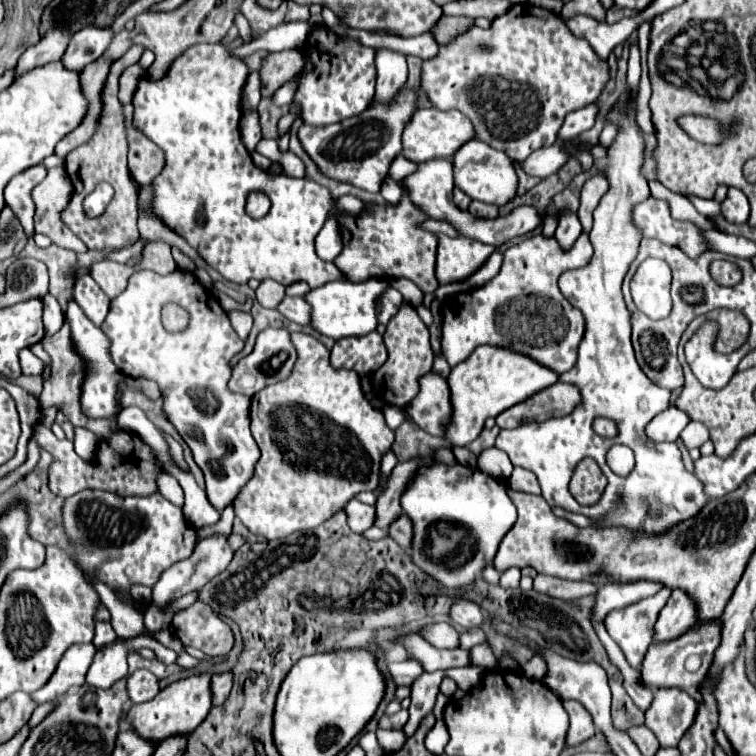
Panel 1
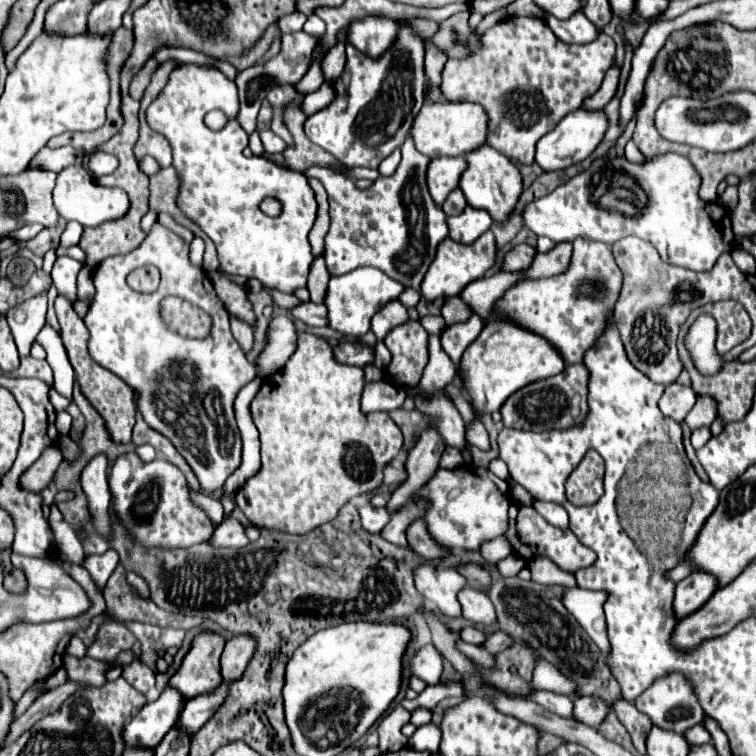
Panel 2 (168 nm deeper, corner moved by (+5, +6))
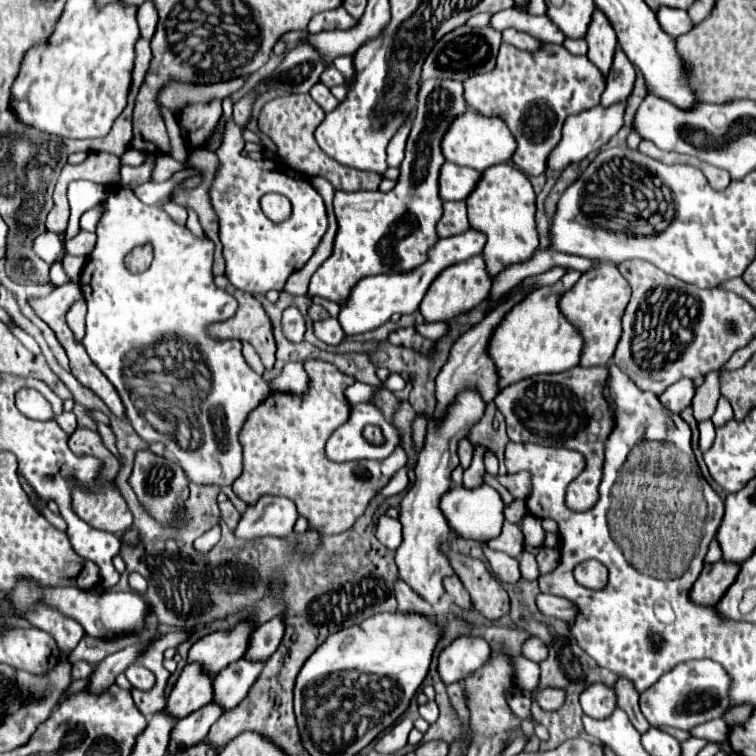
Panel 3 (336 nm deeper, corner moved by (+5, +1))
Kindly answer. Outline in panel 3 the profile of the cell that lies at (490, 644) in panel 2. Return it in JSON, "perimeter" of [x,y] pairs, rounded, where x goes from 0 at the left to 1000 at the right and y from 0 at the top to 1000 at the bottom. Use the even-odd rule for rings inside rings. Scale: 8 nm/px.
{"perimeter":[[[701,843],[701,845],[693,851],[690,861],[693,861],[693,866],[696,866],[698,872],[704,872],[704,874],[709,874],[709,877],[714,877],[714,874],[720,874],[720,872],[725,869],[725,856],[722,856],[722,851],[720,851],[717,845],[712,845],[712,843]]]}

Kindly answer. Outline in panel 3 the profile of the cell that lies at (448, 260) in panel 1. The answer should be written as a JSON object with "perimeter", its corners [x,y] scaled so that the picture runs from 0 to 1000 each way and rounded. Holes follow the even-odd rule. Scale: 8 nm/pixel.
{"perimeter":[[[638,337],[624,340],[622,345],[614,345],[611,351],[598,351],[582,361],[579,372],[569,377],[569,388],[563,388],[563,393],[558,396],[556,414],[561,425],[593,425],[635,403],[648,390],[648,380],[651,380],[651,369],[643,361],[640,340]]]}

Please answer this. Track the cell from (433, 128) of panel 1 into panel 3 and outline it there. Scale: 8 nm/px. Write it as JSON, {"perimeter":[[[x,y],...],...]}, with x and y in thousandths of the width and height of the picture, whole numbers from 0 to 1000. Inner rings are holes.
{"perimeter":[[[619,144],[619,149],[614,149],[611,155],[603,155],[603,160],[595,165],[593,176],[585,184],[585,202],[590,213],[627,221],[632,226],[640,226],[659,216],[672,216],[680,200],[683,200],[683,184],[669,168],[669,163],[661,155],[640,155],[624,144]]]}

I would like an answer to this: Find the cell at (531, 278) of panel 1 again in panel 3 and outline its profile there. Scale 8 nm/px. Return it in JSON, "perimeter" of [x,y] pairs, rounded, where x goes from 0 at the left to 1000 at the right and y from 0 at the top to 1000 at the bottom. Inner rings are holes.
{"perimeter":[[[791,348],[791,356],[770,361],[767,372],[741,396],[743,414],[762,430],[772,446],[772,464],[767,483],[786,485],[786,483],[804,483],[812,462],[817,456],[817,446],[823,443],[823,417],[833,396],[833,377],[820,364],[815,351],[810,348]]]}

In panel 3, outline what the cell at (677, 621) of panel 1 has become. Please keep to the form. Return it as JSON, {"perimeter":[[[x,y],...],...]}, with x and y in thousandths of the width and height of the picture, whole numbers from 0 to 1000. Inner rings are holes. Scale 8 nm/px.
{"perimeter":[[[963,742],[931,747],[923,769],[918,771],[918,776],[913,782],[915,795],[921,795],[926,800],[950,798],[958,790],[958,784],[963,782],[963,776],[974,769],[976,758],[979,758],[979,747],[966,747]]]}

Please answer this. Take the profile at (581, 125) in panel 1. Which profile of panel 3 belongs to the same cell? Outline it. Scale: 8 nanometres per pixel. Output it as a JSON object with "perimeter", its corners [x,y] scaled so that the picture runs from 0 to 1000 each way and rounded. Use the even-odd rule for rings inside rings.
{"perimeter":[[[817,62],[815,73],[812,73],[810,91],[807,91],[807,99],[802,104],[802,120],[796,123],[796,139],[804,142],[810,136],[831,131],[831,126],[839,118],[839,107],[841,107],[839,86],[833,86],[831,75]]]}

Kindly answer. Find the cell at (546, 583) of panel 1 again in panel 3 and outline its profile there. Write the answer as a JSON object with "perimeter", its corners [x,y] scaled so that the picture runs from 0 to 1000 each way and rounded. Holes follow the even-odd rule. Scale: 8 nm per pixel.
{"perimeter":[[[717,726],[717,729],[709,734],[709,739],[712,739],[712,747],[714,747],[714,758],[720,761],[720,758],[728,758],[730,753],[738,750],[741,729],[735,729],[735,726]]]}

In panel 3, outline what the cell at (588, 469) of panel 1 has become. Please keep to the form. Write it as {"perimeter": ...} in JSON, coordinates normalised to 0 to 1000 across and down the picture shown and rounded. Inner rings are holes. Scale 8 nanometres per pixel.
{"perimeter":[[[759,485],[733,496],[712,496],[683,504],[664,515],[653,533],[669,552],[675,583],[701,583],[722,591],[749,591],[775,604],[775,620],[754,639],[749,668],[759,676],[775,676],[791,663],[791,642],[796,634],[799,586],[812,562],[812,541],[799,528],[804,485]],[[796,528],[796,554],[794,554]],[[796,560],[796,570],[794,570]]]}

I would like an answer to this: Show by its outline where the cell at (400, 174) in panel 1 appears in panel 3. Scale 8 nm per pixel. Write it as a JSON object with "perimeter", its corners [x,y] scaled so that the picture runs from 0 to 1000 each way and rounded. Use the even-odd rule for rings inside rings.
{"perimeter":[[[569,104],[563,107],[556,120],[553,120],[553,149],[545,163],[545,173],[537,189],[537,210],[532,213],[532,229],[526,234],[526,242],[519,253],[505,255],[505,253],[468,253],[468,255],[455,255],[447,253],[442,258],[442,276],[444,276],[444,290],[447,290],[447,311],[442,321],[442,335],[421,353],[418,361],[413,364],[410,372],[410,388],[407,393],[429,393],[434,398],[442,398],[447,403],[455,403],[463,393],[463,382],[487,364],[500,364],[500,361],[516,361],[516,358],[542,358],[563,345],[566,329],[579,319],[577,311],[577,295],[585,290],[585,263],[579,258],[579,231],[582,221],[587,218],[585,208],[585,181],[590,171],[595,168],[595,160],[601,155],[616,149],[619,139],[614,131],[614,112],[606,107],[595,104]]]}

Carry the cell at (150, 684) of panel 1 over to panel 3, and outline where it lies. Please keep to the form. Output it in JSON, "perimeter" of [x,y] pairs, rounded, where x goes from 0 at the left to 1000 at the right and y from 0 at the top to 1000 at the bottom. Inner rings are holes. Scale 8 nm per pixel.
{"perimeter":[[[185,877],[183,880],[175,880],[172,885],[167,885],[167,896],[175,903],[175,909],[177,911],[185,911],[185,914],[196,914],[206,903],[204,890],[198,885],[193,885],[190,880],[185,880]]]}

